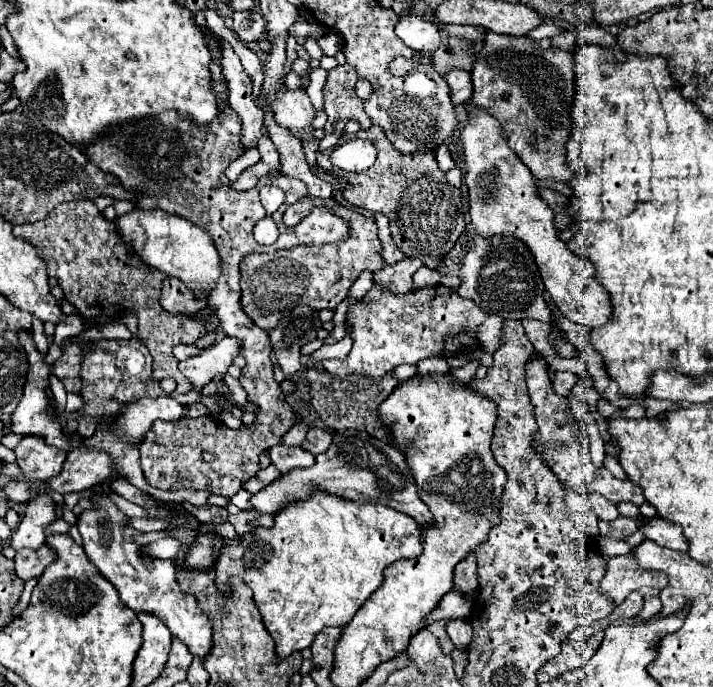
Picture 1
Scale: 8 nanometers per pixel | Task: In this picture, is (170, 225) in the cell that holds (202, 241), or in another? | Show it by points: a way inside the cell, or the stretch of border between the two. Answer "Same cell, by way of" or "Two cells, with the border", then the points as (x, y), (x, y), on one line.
Same cell, by way of (186, 238)

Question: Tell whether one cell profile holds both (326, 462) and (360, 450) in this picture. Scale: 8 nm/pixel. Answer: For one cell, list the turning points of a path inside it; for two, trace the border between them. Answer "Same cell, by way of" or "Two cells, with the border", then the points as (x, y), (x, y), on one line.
Same cell, by way of (342, 459)

